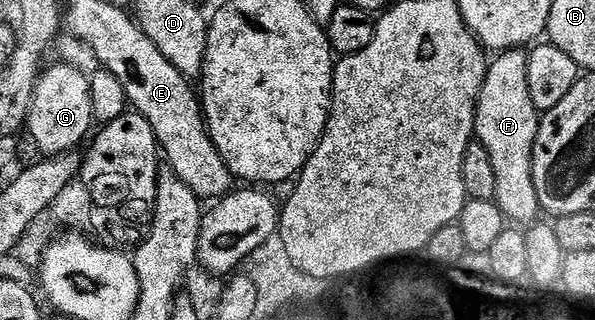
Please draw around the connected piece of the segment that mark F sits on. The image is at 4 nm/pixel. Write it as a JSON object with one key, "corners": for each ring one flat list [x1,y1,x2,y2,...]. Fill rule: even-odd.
{"corners":[[516,48,513,50,505,50,494,55,493,61,487,67,487,75,485,76,485,84,481,86,481,96,479,97,479,103,475,109,475,138,481,144,485,144,485,152,489,152,489,158,493,160,493,172,497,172,497,201,499,207,503,209,504,219,513,221,515,224,523,224,519,222,527,222,531,224,536,221,535,218,538,214,541,214,541,207,539,204,539,197,537,196,537,188,533,184,533,148,535,147,535,141,537,140,537,132,539,131,539,120,541,112,533,104,533,100,529,96,529,80,527,79,527,55,528,51,523,48]]}

